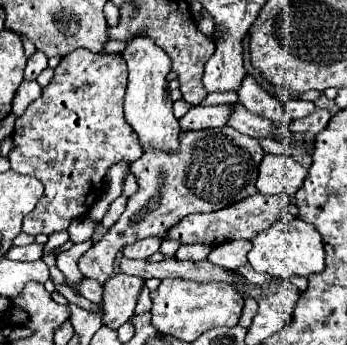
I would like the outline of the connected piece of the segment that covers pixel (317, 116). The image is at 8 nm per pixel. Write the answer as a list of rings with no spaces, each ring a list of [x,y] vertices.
[[[315,109],[311,115],[307,115],[307,117],[303,117],[303,119],[295,119],[295,121],[291,121],[291,131],[295,131],[295,133],[303,133],[303,131],[311,131],[313,135],[317,135],[319,131],[323,131],[325,127],[327,127],[327,123],[329,123],[329,119],[331,119],[331,113],[327,111],[327,109]]]

